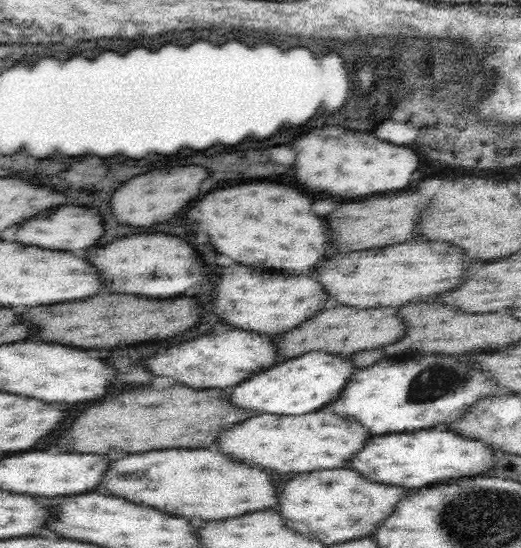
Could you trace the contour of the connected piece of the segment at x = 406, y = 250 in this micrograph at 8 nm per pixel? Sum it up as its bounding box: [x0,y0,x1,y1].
[314,242,472,306]

